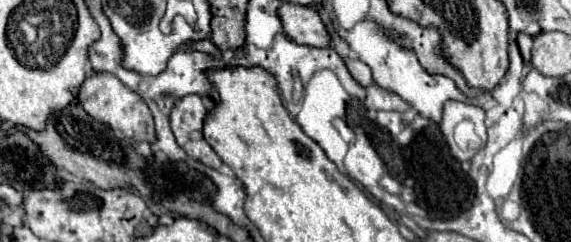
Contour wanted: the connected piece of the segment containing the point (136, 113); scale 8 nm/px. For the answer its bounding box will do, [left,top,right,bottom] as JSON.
[78,73,156,143]

